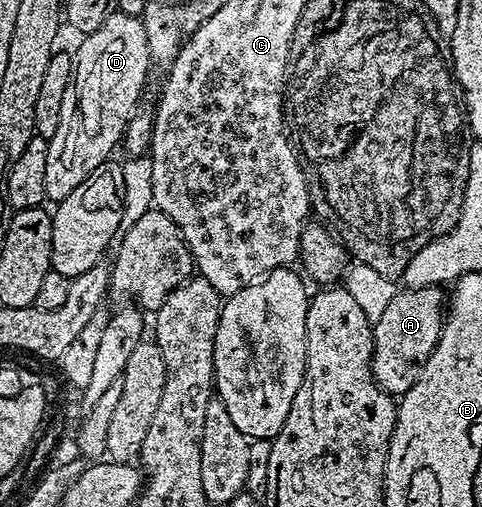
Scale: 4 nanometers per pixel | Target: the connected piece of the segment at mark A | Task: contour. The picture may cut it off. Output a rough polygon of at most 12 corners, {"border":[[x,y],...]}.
{"border":[[398,289],[373,327],[373,379],[406,394],[439,344],[447,294]]}

